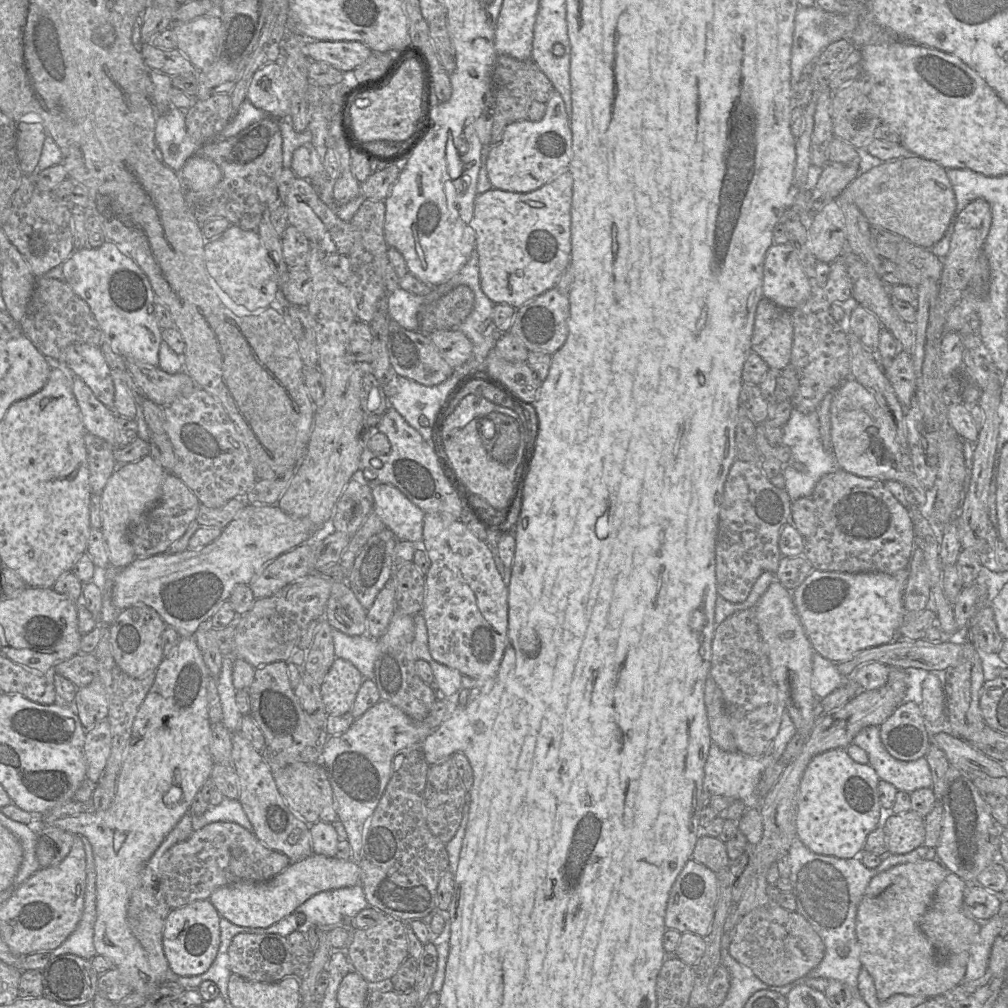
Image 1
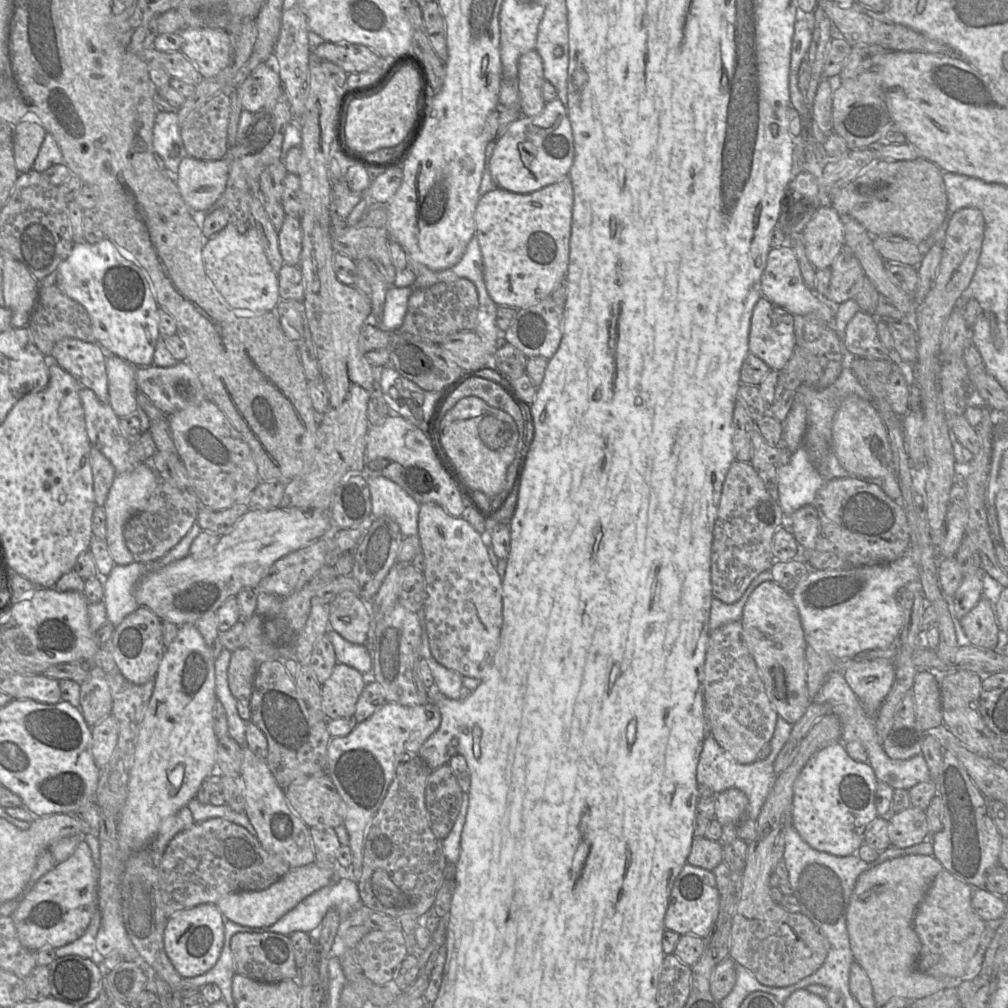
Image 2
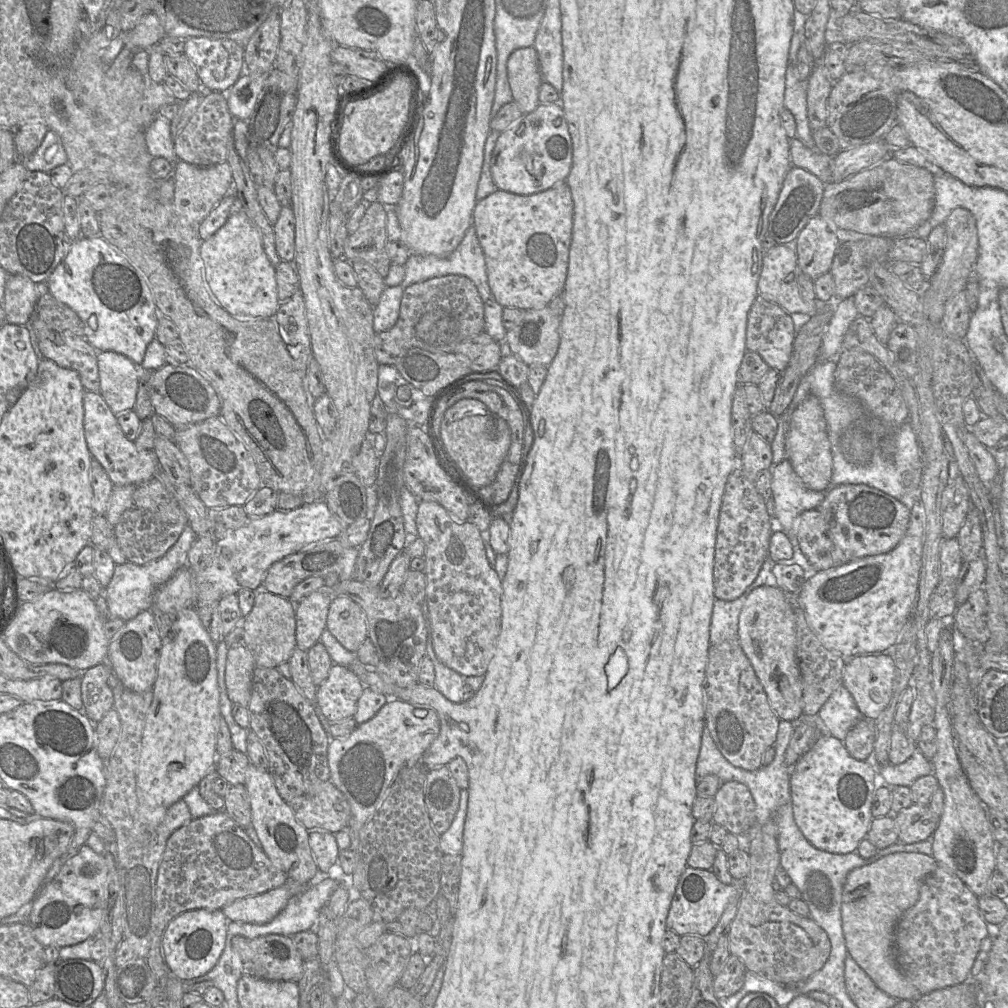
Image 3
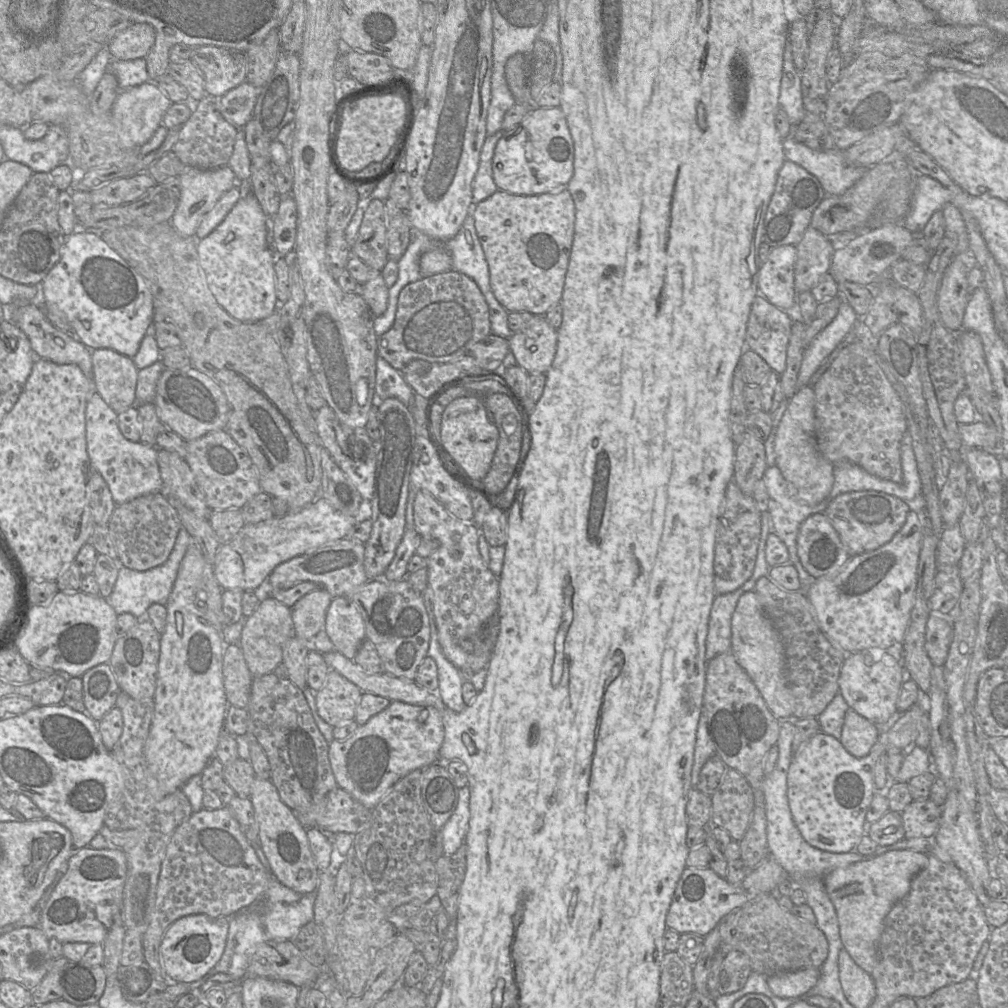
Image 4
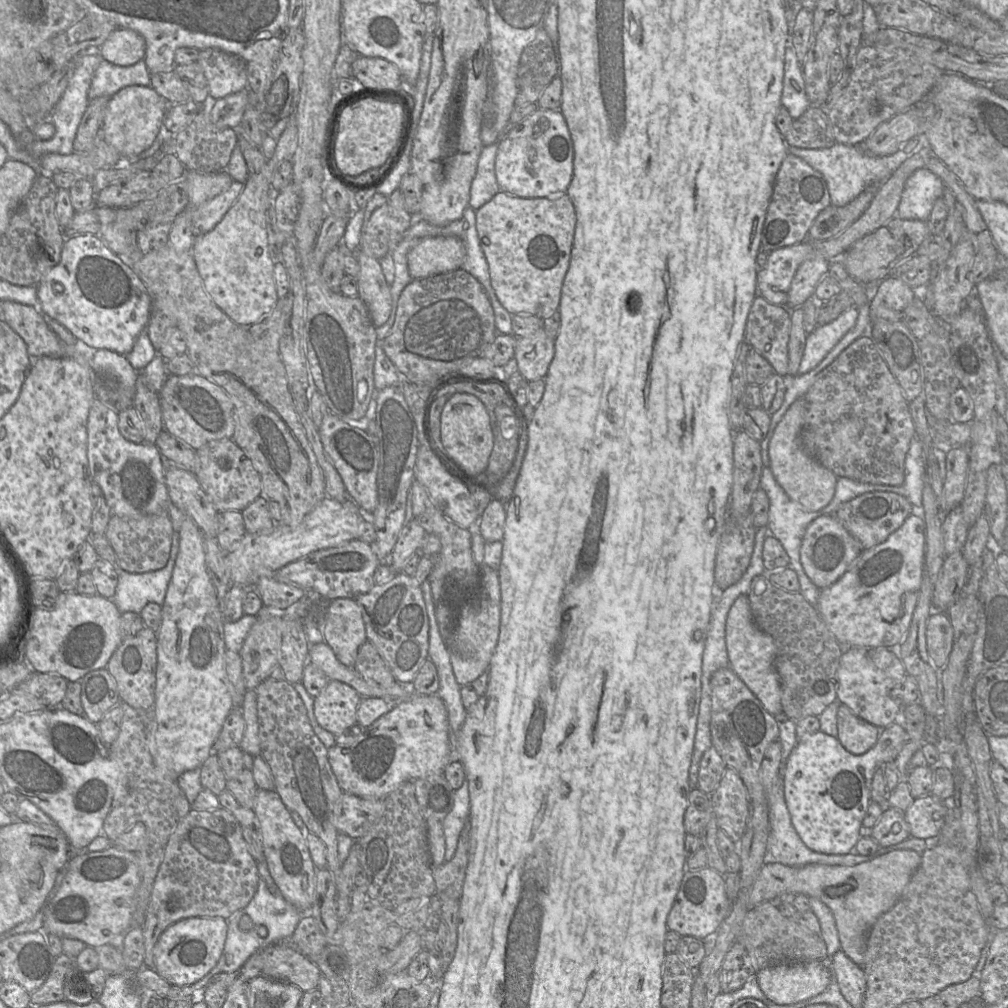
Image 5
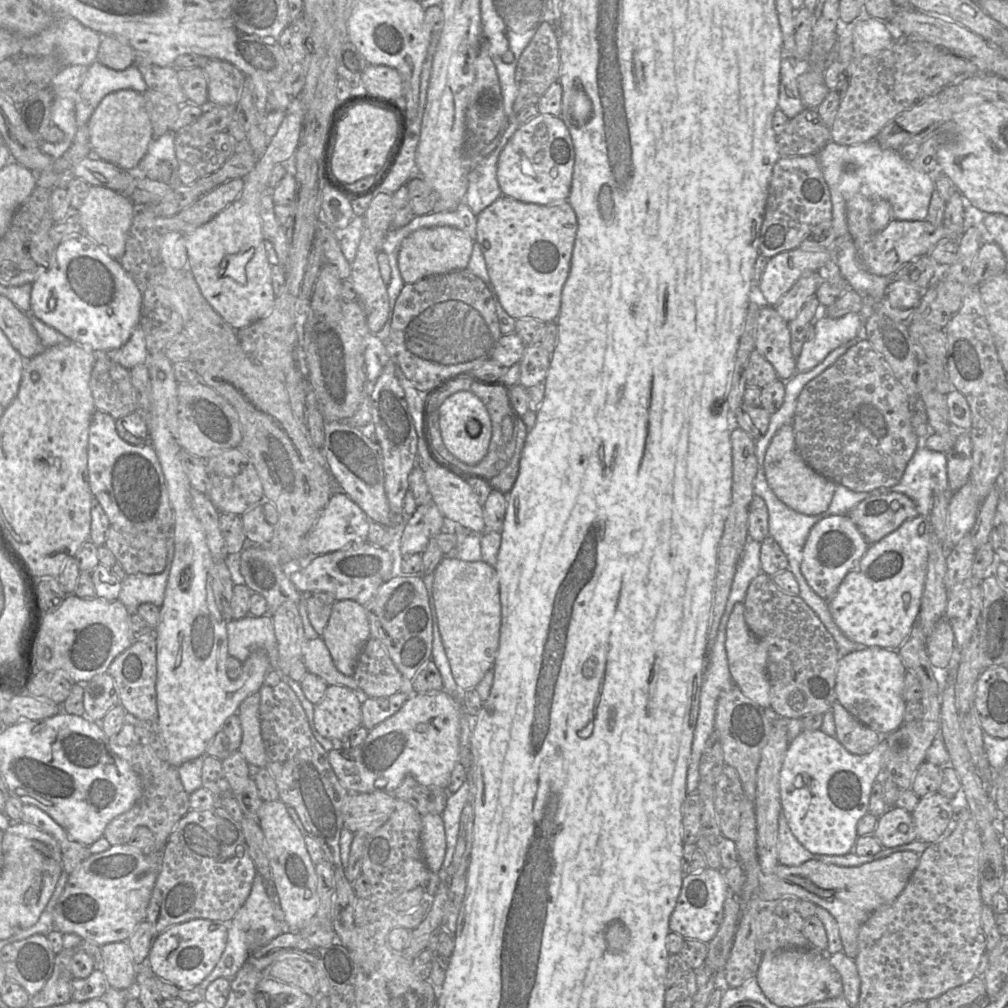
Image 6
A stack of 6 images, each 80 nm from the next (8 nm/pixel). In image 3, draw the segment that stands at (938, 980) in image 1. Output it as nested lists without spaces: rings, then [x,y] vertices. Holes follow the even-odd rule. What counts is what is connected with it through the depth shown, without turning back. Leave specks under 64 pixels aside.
[[[892,853],[851,870],[843,886],[841,918],[847,951],[878,988],[896,999],[916,1001],[922,995],[897,965],[893,937],[899,919],[917,902],[924,879],[937,866],[932,855]]]

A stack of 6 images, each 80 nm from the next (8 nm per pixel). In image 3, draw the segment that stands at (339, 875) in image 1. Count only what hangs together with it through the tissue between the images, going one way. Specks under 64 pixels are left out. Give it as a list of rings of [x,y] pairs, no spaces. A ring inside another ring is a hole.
[[[288,879],[283,885],[265,893],[235,900],[221,910],[234,922],[265,924],[274,919],[291,897],[303,892],[308,884]]]

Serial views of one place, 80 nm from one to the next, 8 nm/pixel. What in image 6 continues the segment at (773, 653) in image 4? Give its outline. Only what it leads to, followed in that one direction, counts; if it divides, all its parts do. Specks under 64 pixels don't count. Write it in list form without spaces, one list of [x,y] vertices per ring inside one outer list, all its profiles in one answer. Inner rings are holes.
[[[744,604],[734,605],[727,624],[725,641],[730,675],[742,693],[762,708],[770,708],[770,684],[767,676],[768,651],[750,632],[744,619]]]

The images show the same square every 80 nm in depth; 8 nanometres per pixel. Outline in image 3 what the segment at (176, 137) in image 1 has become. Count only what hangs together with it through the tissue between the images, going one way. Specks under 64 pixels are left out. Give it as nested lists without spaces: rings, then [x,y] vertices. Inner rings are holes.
[[[156,115],[145,131],[146,145],[149,154],[163,157],[172,164],[178,161],[174,148],[174,139],[171,137],[171,121]]]

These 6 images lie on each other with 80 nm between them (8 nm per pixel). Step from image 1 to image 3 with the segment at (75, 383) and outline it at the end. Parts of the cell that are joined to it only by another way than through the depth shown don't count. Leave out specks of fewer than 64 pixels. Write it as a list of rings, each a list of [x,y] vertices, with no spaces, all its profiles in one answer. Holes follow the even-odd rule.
[[[86,391],[83,397],[84,436],[92,458],[107,472],[114,486],[140,486],[158,476],[159,464],[154,450],[139,449],[121,430],[117,416],[100,393]]]

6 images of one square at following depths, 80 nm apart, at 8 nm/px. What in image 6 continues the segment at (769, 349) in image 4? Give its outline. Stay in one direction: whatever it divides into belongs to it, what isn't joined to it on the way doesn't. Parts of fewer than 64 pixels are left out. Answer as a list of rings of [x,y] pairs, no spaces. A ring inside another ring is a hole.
[[[771,306],[757,311],[755,349],[772,365],[781,381],[790,380],[796,373],[788,322]]]

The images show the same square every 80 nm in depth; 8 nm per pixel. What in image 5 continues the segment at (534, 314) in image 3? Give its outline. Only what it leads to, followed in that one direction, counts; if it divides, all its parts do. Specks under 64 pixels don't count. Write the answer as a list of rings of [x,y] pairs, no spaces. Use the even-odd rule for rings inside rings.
[[[543,328],[526,337],[517,337],[514,358],[518,372],[527,380],[544,379],[554,357],[554,339]]]

